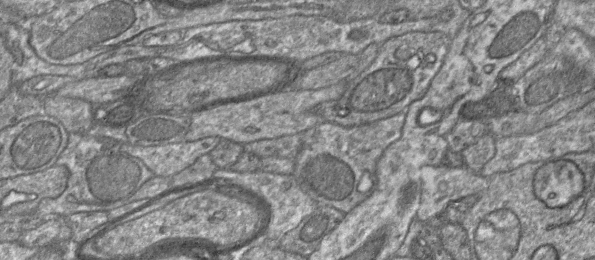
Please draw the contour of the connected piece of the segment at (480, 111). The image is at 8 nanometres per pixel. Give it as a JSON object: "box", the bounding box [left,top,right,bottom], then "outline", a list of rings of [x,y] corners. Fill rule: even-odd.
{"box":[461,79,516,119],"outline":[[[498,79],[495,88],[478,102],[466,103],[461,110],[461,118],[487,119],[516,110],[516,101],[511,93],[512,81]]]}

